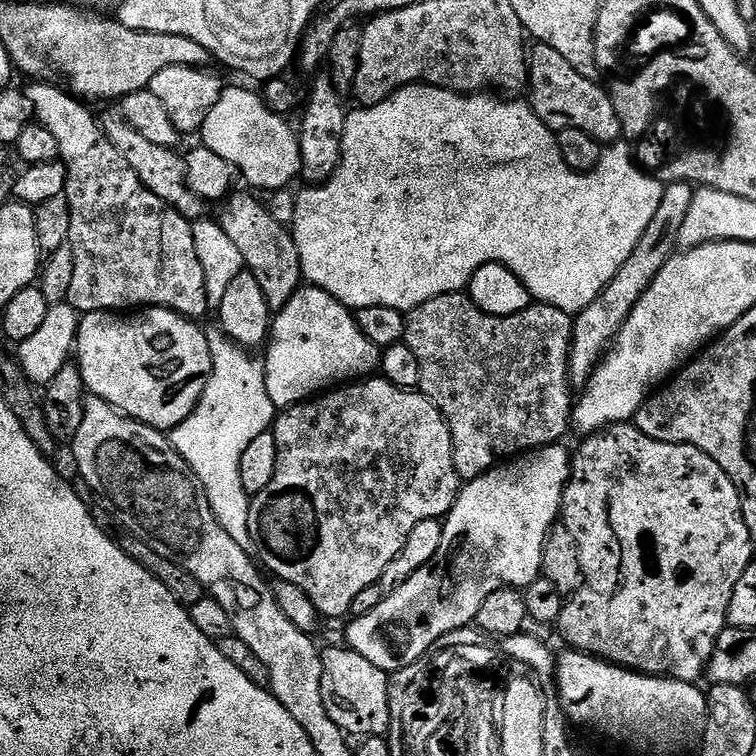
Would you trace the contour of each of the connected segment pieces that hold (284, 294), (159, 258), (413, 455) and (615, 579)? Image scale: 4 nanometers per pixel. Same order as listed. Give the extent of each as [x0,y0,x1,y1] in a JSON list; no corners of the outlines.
[[218,191,302,310],[22,82,209,318],[250,378,462,617],[558,422,754,682]]

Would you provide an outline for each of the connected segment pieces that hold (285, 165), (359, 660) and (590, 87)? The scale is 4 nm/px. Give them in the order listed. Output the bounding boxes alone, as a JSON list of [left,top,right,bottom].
[[198,87,300,192],[320,646,392,737],[527,43,621,146]]

